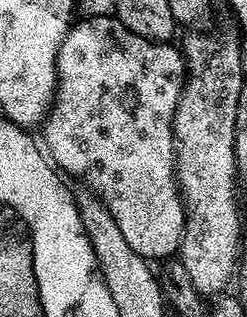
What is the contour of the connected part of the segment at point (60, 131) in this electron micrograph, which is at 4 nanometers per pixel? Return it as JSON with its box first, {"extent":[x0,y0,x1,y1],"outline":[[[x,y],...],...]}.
{"extent":[41,16,187,261],"outline":[[[93,16],[81,19],[67,32],[55,58],[55,98],[52,99],[51,110],[47,112],[47,117],[41,124],[44,139],[42,142],[45,144],[46,154],[60,172],[68,171],[73,178],[83,179],[82,186],[90,189],[103,200],[103,204],[113,215],[113,221],[117,221],[121,234],[125,236],[125,242],[133,248],[133,253],[137,253],[142,259],[148,261],[170,260],[178,252],[179,239],[183,236],[183,222],[187,216],[183,211],[183,200],[179,197],[179,185],[175,181],[175,138],[171,128],[177,101],[187,81],[187,66],[183,60],[182,50],[170,42],[152,43],[150,39],[125,29],[121,20],[112,16]]]}

